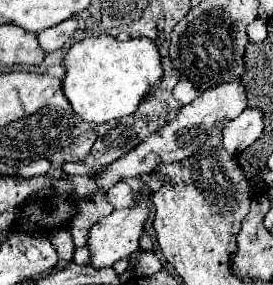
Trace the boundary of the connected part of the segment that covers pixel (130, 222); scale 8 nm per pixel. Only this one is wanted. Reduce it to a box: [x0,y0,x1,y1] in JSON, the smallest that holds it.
[86,204,146,268]

